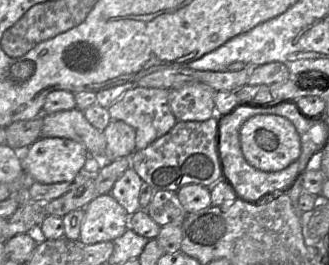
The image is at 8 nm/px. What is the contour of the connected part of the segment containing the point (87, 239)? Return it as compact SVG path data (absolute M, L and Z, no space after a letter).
M110 193L97 196L84 212L79 236L82 245L113 242L129 227L129 215Z

